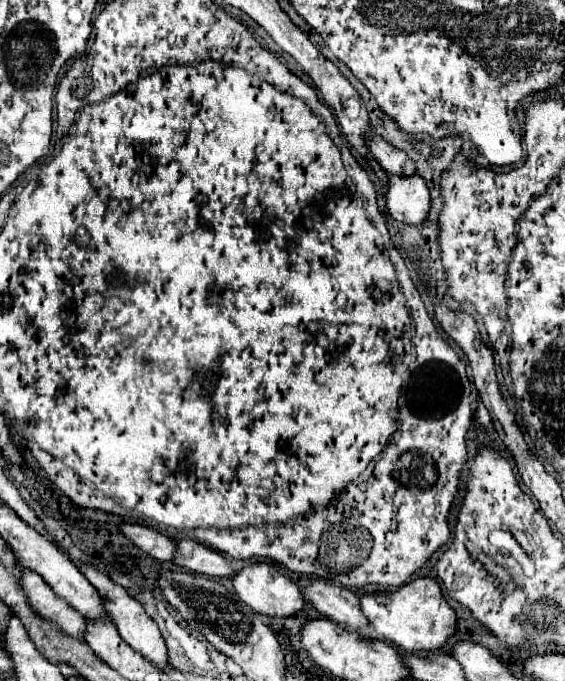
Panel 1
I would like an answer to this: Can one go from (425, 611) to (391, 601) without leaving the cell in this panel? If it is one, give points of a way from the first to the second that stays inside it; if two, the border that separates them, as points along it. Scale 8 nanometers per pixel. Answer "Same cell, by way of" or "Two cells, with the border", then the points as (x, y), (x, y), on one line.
Same cell, by way of (408, 612)

